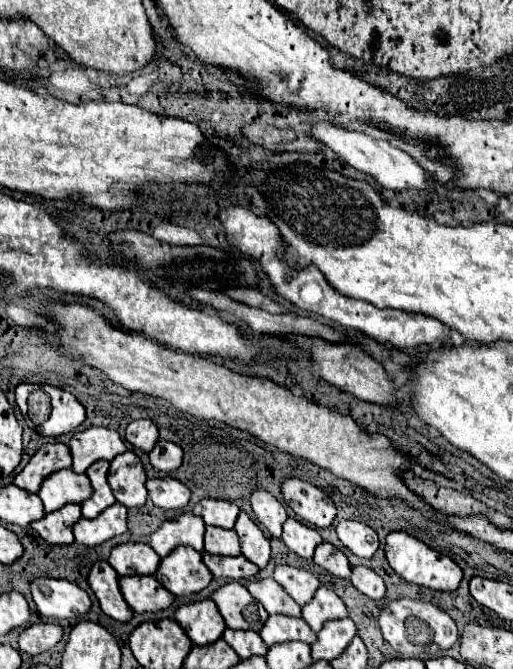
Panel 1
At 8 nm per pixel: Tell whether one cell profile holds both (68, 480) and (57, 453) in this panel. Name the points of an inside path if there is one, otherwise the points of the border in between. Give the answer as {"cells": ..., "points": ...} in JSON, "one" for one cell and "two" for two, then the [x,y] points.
{"cells":"two","points":[[38,494],[41,484],[48,477],[51,477],[51,474],[64,470],[65,468],[71,467]]}

